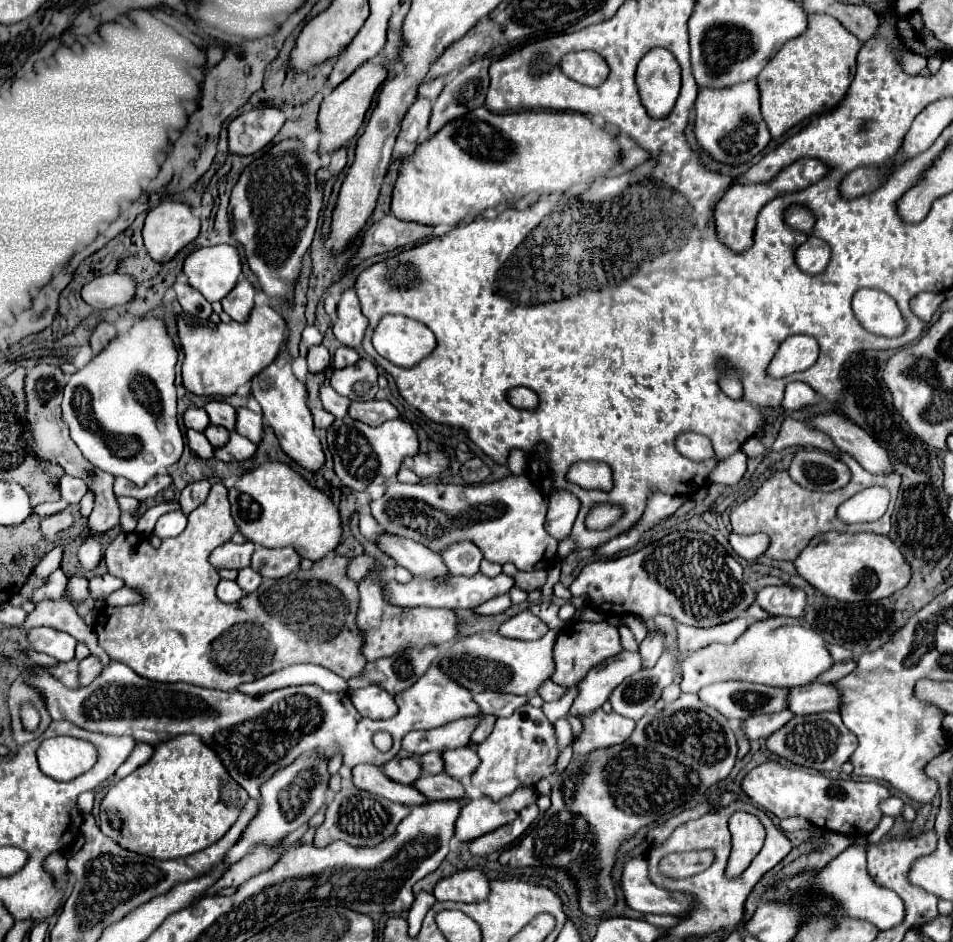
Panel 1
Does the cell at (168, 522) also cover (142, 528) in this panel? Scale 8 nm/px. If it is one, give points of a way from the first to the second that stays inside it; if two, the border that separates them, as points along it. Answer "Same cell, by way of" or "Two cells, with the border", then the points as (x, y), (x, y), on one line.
Two cells, with the border (152, 535), (156, 522), (159, 520), (159, 517), (163, 515), (163, 513), (179, 510), (180, 508)

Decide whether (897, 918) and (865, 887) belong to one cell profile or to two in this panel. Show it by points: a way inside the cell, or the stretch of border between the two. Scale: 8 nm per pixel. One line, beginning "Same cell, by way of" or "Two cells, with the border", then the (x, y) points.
Same cell, by way of (885, 917)

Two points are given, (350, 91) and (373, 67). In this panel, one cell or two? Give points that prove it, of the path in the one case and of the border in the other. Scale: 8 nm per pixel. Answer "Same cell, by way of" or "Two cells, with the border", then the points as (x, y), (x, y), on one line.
Same cell, by way of (365, 82)

